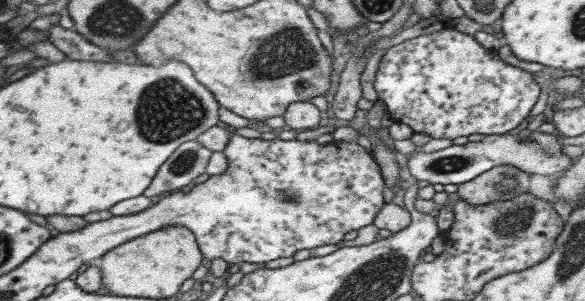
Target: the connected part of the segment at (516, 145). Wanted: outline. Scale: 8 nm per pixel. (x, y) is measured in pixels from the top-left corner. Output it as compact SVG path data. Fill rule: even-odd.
M524 128L517 131L516 135L484 135L480 141L468 141L462 145L451 144L449 147L430 153L421 152L420 148L416 148L416 153L407 160L406 164L411 177L417 182L427 181L431 185L462 184L492 167L505 164L512 165L529 175L533 173L551 175L563 171L569 165L569 156L563 154L561 151L563 144L559 143L557 138L552 134Z

